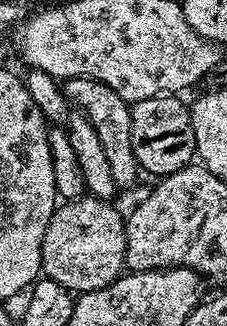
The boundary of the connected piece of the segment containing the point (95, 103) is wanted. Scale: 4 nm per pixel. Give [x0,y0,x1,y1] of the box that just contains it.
[61,78,141,187]

